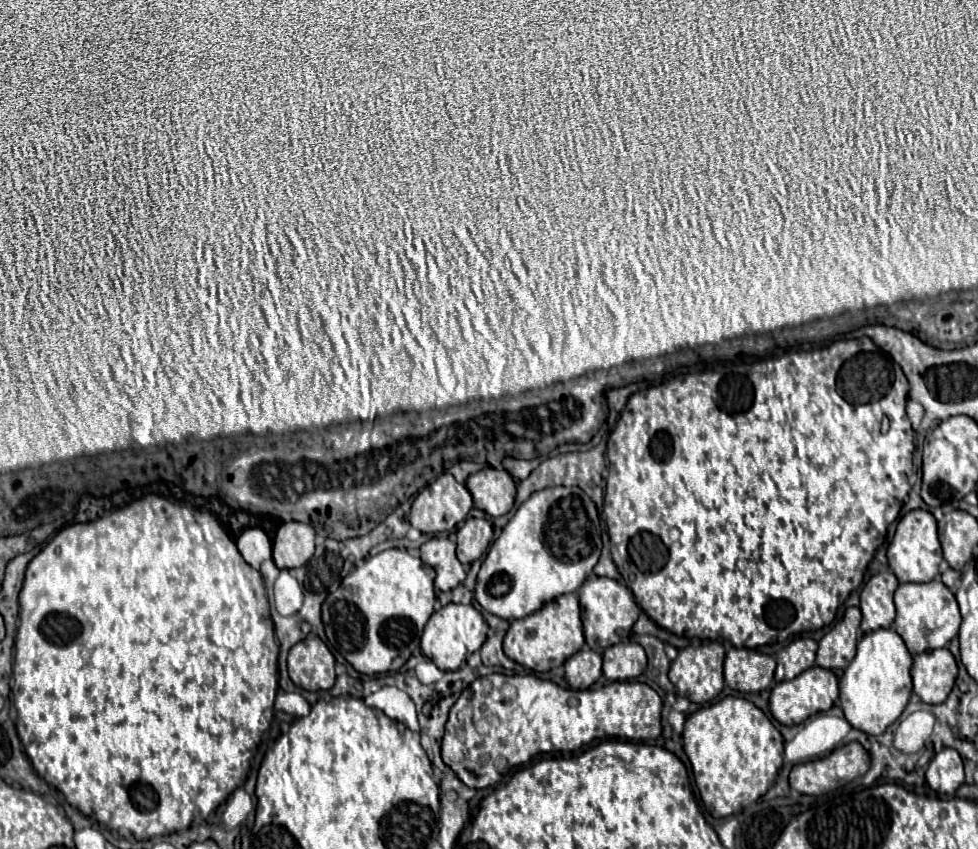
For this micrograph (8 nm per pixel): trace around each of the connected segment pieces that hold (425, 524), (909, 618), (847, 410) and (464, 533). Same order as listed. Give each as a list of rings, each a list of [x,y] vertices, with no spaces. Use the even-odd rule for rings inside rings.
[[[443,473],[415,497],[415,501],[411,505],[411,513],[409,513],[409,523],[415,529],[419,529],[421,533],[455,531],[457,525],[463,523],[463,519],[467,517],[471,507],[473,507],[473,501],[471,501],[471,493],[466,486],[455,481],[453,475]]]
[[[943,581],[929,583],[903,583],[895,591],[895,607],[897,617],[893,629],[901,635],[911,655],[945,647],[959,631],[961,615],[955,601],[955,595],[943,585]]]
[[[861,337],[857,341],[835,341],[833,345],[815,351],[791,351],[775,359],[765,359],[749,365],[745,363],[727,371],[689,373],[683,377],[673,377],[657,387],[629,397],[621,419],[607,443],[609,477],[602,516],[607,525],[611,557],[619,567],[623,581],[633,591],[637,605],[659,627],[689,639],[727,639],[735,647],[759,649],[765,645],[779,645],[771,647],[775,653],[777,649],[785,647],[795,635],[829,625],[835,619],[839,605],[847,599],[849,591],[863,581],[865,569],[873,559],[875,549],[885,541],[887,527],[895,521],[895,517],[899,517],[901,505],[911,491],[909,475],[914,472],[915,431],[906,413],[909,382],[901,367],[893,364],[893,359],[869,337]],[[885,417],[889,421],[889,429],[883,433],[881,421]],[[821,551],[827,555],[825,559],[821,559]],[[837,555],[845,557],[845,565],[841,563],[841,567],[835,569],[841,577],[831,581],[827,579],[827,569],[831,567],[831,557],[835,559]]]
[[[467,519],[457,529],[457,559],[463,565],[477,561],[493,539],[493,527],[487,519]]]

